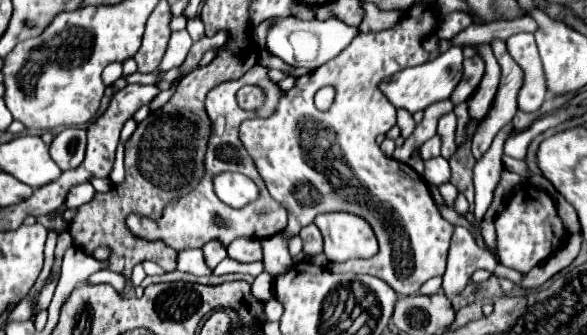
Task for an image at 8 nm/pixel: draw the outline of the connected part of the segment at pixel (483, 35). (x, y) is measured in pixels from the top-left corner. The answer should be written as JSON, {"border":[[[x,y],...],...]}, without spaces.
{"border":[[[524,16],[524,18],[516,18],[516,20],[504,20],[504,22],[488,22],[488,24],[472,24],[472,26],[468,26],[466,30],[462,30],[456,38],[452,38],[452,40],[438,40],[438,52],[436,52],[436,56],[440,54],[440,52],[446,52],[448,48],[452,48],[452,46],[474,46],[474,44],[490,44],[492,40],[496,40],[496,38],[500,38],[500,40],[508,40],[512,34],[516,34],[516,32],[534,32],[536,30],[536,22],[530,18],[530,16]]]}

